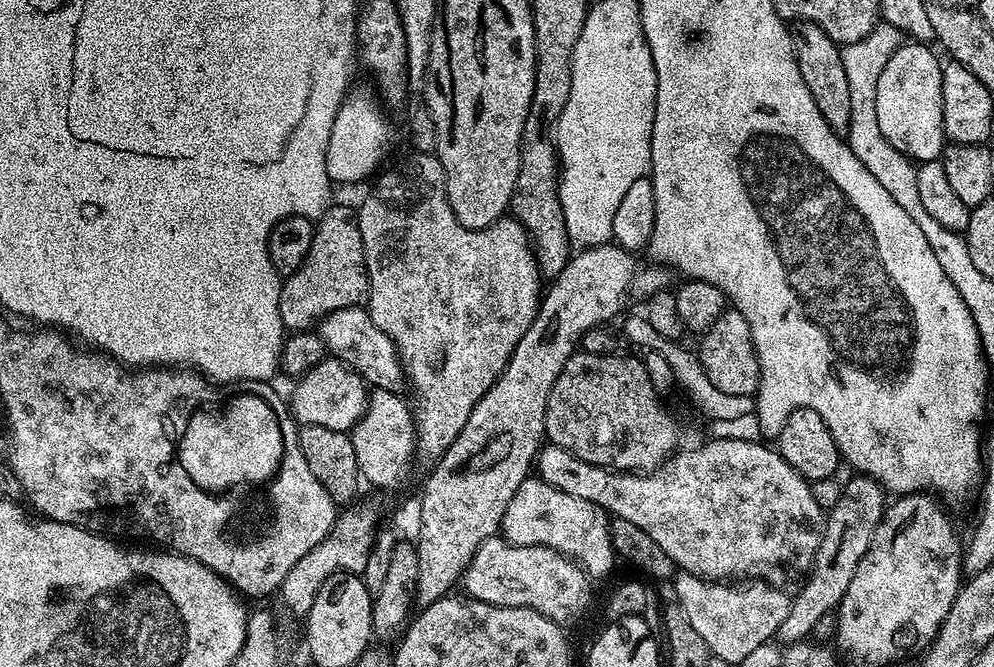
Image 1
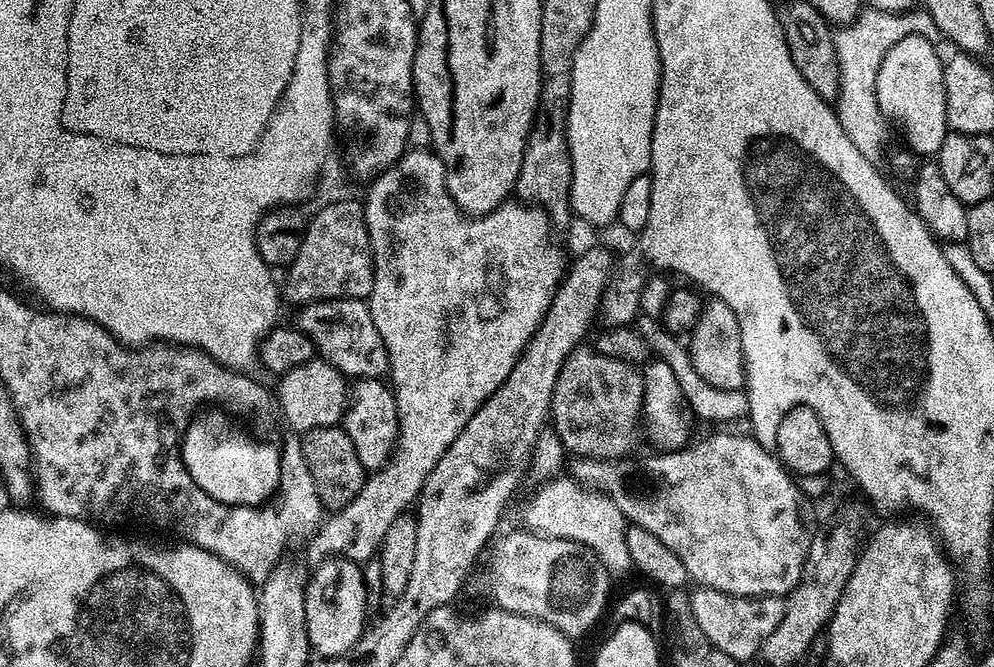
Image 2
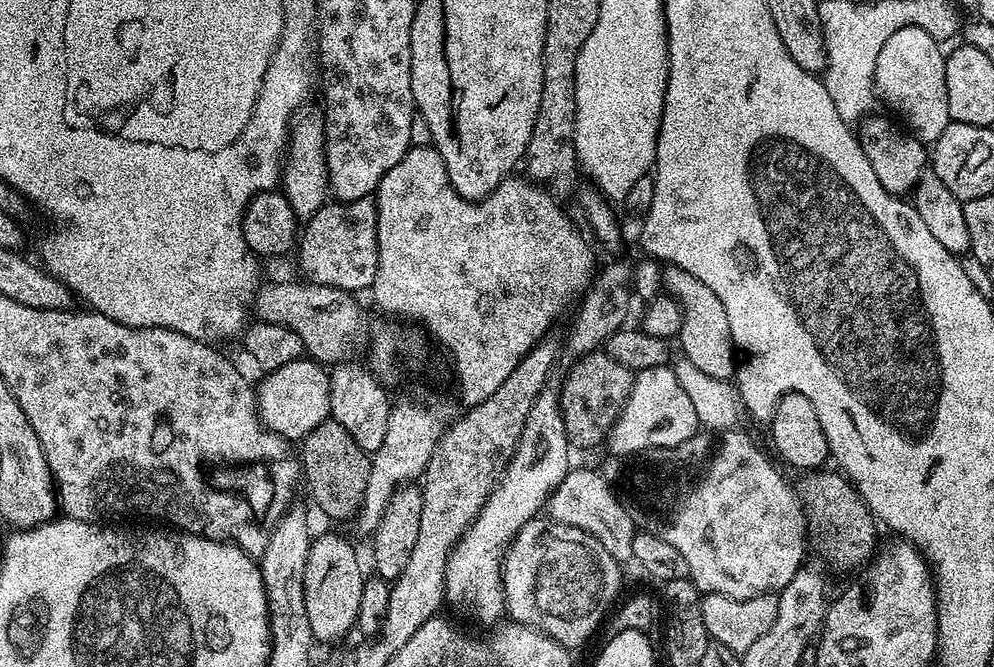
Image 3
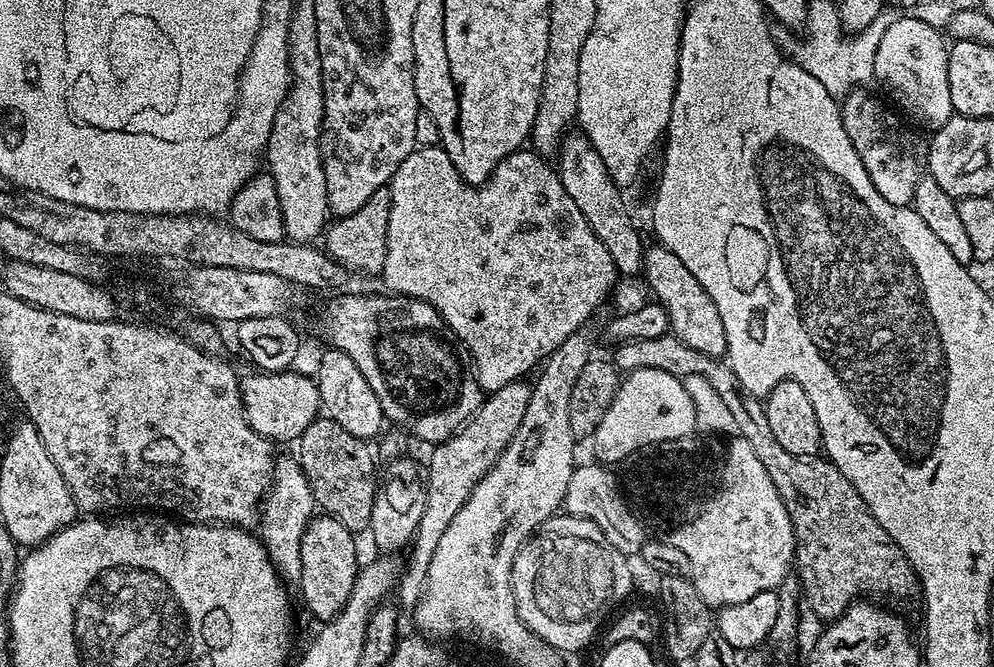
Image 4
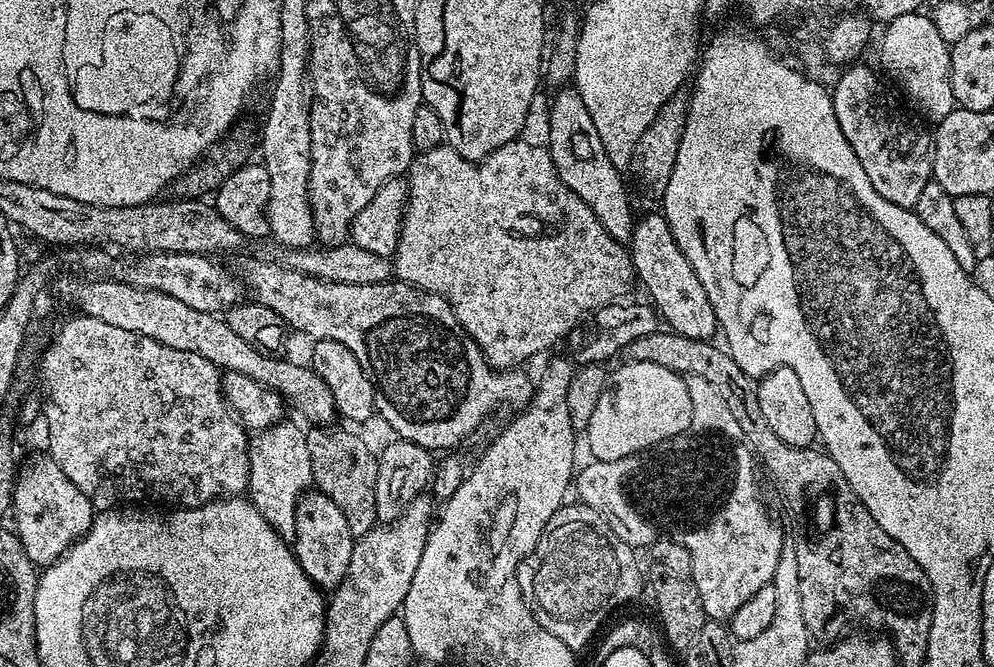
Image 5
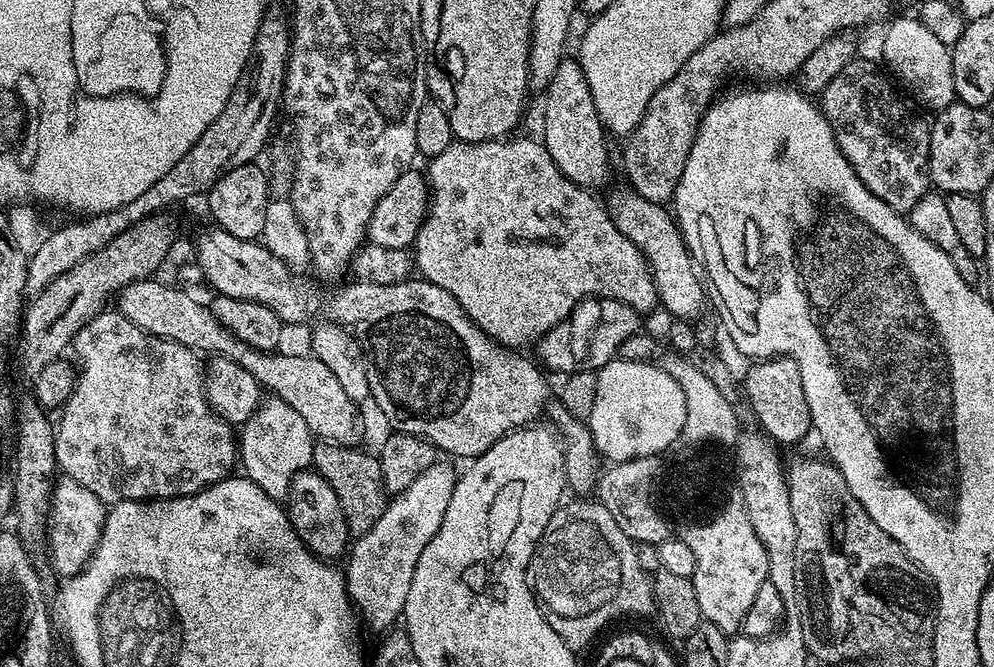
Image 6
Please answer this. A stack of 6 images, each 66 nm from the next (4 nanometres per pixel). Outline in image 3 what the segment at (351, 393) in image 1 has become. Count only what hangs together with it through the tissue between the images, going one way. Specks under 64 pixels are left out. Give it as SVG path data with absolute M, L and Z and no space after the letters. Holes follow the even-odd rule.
M301 358L294 362L286 362L286 366L267 373L263 378L265 380L260 385L257 383L254 388L256 410L260 413L261 424L272 432L277 432L289 442L300 442L310 434L310 430L314 430L314 426L318 426L323 420L329 419L331 382L325 365L317 364L311 358Z

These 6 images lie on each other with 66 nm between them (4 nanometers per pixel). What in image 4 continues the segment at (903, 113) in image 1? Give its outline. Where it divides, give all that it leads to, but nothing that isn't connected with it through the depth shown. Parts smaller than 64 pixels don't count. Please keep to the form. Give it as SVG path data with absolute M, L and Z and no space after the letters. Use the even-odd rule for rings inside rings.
M900 14L886 26L886 34L878 42L878 54L874 54L875 79L888 87L889 94L897 100L895 103L905 113L908 111L917 125L929 124L932 130L941 128L954 114L950 102L949 45L943 39L941 29L910 14Z

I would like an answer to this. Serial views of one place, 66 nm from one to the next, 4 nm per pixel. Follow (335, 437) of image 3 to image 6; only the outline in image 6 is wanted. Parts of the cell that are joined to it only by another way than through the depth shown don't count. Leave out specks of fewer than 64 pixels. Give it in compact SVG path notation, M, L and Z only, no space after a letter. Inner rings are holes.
M320 442L312 449L312 464L330 486L334 486L334 494L338 494L338 502L342 502L342 514L346 518L346 526L353 537L366 534L378 518L382 518L386 503L386 489L379 459L368 452L359 452L356 446L329 444Z

